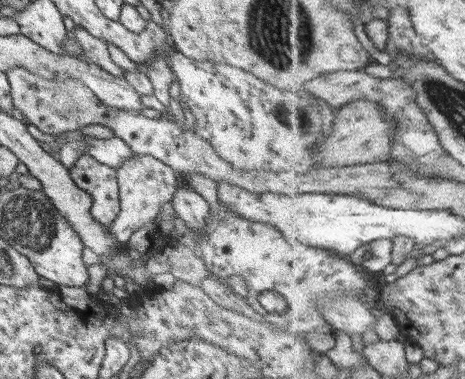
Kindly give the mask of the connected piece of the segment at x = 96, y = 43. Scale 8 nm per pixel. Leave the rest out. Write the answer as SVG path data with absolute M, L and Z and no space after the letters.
M74 25L71 36L77 40L82 50L82 56L86 61L94 63L101 70L111 74L111 76L123 79L123 71L111 61L103 40L93 38L77 25Z

